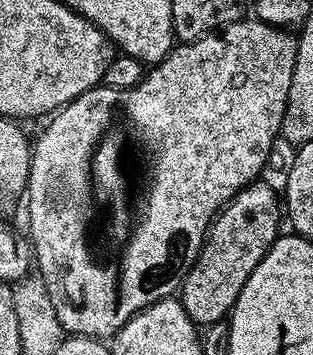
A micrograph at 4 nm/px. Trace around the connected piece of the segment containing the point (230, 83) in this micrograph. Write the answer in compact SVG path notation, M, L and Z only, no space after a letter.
M245 17L224 26L220 33L207 34L199 37L197 41L174 46L165 60L152 66L133 88L95 86L88 93L82 93L80 97L58 110L48 120L52 121L40 131L39 138L34 138L31 170L25 190L28 229L26 232L29 234L38 276L43 282L47 297L52 301L55 317L59 320L64 334L110 339L116 331L125 327L125 323L133 315L161 298L172 296L180 288L185 274L196 261L211 222L219 211L242 188L261 175L275 137L278 138L286 121L289 87L292 83L283 81L283 53L279 53L279 69L271 69L275 61L271 61L271 57L259 57L259 53L255 53L255 49L247 45L247 25L257 25L259 22L259 18Z

